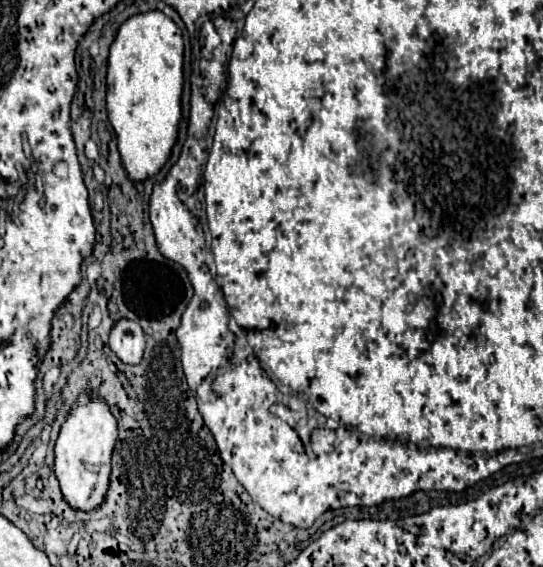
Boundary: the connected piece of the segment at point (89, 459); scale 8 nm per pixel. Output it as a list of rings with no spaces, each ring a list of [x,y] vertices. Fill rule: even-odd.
[[[90,396],[86,404],[74,404],[56,440],[56,476],[64,500],[78,510],[94,510],[102,504],[110,480],[110,456],[118,438],[118,426],[110,406],[100,396]]]

